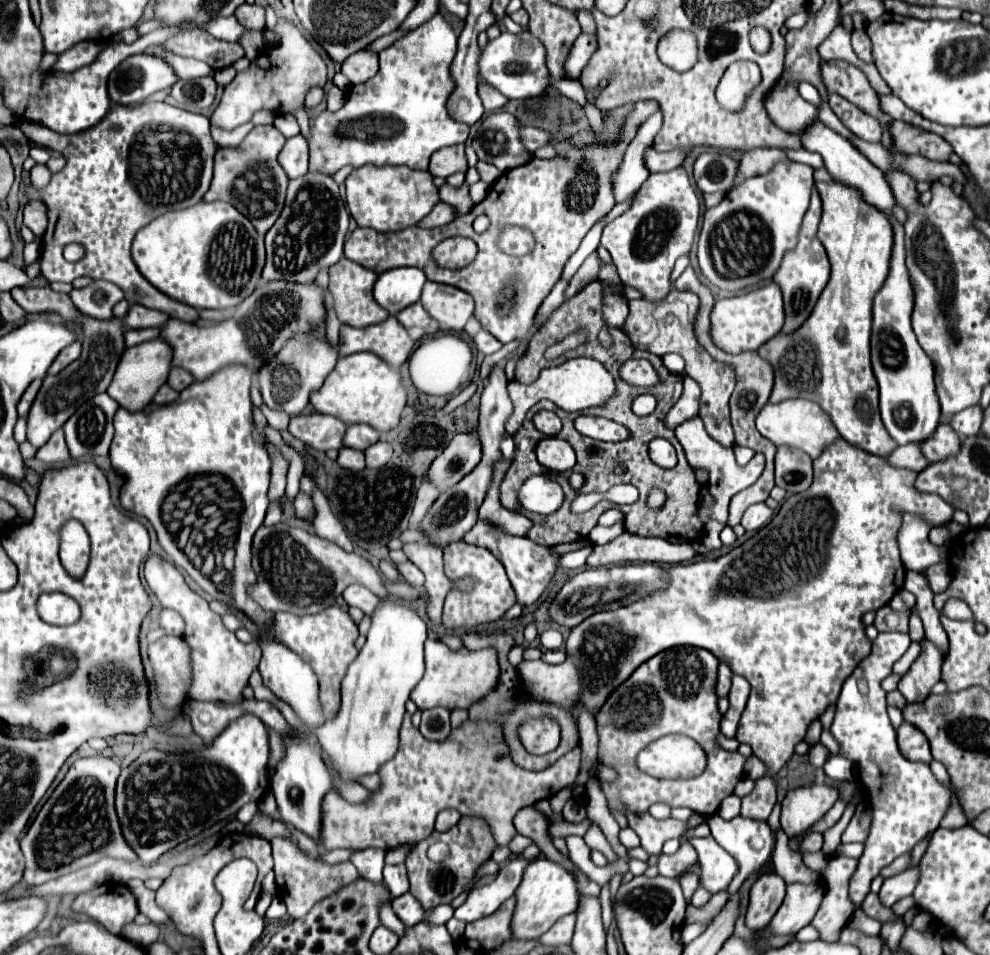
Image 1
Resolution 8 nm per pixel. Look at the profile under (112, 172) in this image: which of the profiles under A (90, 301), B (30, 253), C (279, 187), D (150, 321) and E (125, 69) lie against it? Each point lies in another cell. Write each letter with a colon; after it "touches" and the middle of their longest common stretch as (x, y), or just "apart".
A: touches (112, 283)
B: touches (41, 250)
C: touches (212, 173)
D: touches (152, 308)
E: touches (131, 104)

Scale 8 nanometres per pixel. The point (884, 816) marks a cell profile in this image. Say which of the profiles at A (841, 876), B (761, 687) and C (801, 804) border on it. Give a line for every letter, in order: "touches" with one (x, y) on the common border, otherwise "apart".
A: touches (848, 885)
B: touches (853, 671)
C: apart

